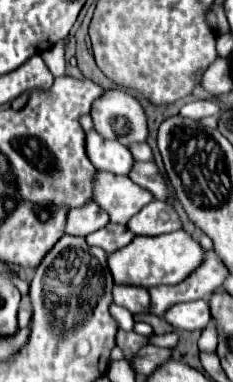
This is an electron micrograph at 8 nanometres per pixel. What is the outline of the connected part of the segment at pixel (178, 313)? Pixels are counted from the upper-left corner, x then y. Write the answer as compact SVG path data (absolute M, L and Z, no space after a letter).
M195 300L171 306L163 318L177 330L205 330L211 320L211 312L207 300Z

